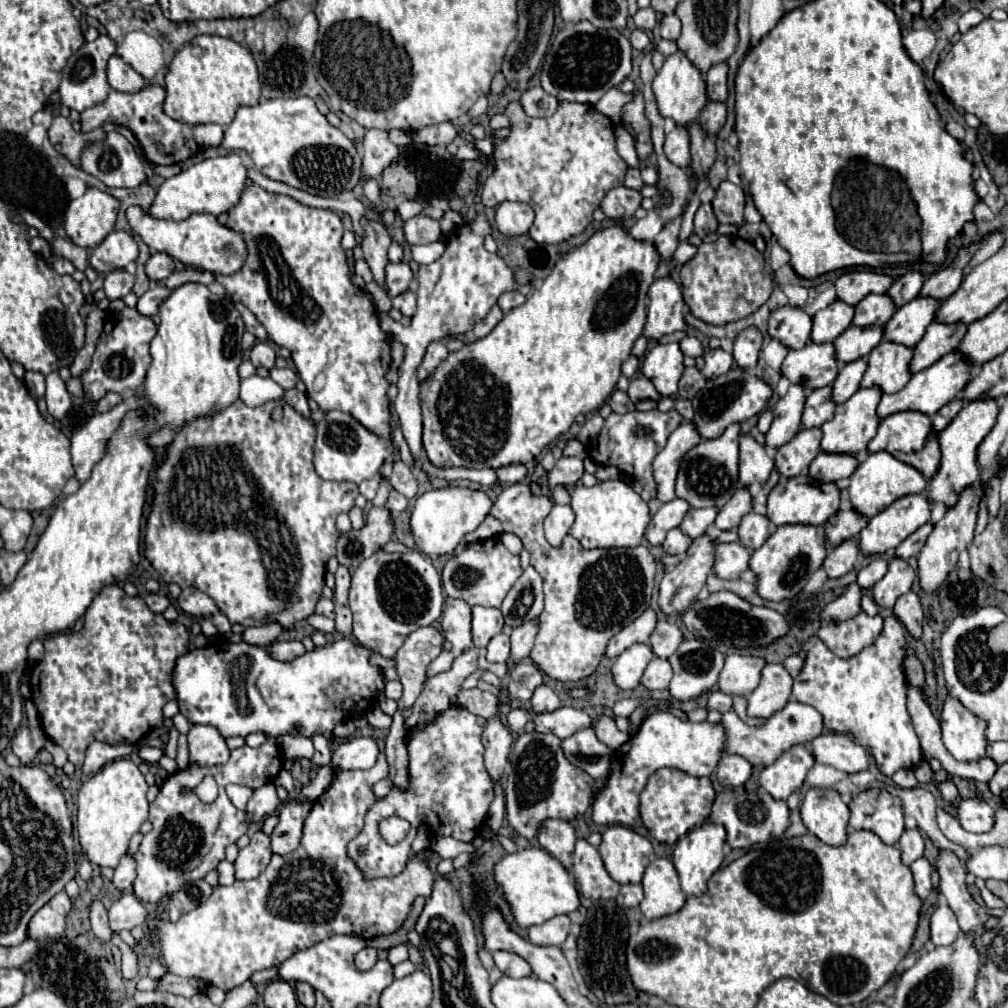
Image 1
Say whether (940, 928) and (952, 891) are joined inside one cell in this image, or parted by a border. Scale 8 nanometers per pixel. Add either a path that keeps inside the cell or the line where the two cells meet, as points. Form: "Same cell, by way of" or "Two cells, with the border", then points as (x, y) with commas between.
Two cells, with the border (942, 900), (946, 902), (946, 904), (953, 910), (953, 913), (955, 914), (957, 921), (959, 922), (959, 927), (961, 928), (962, 932)

